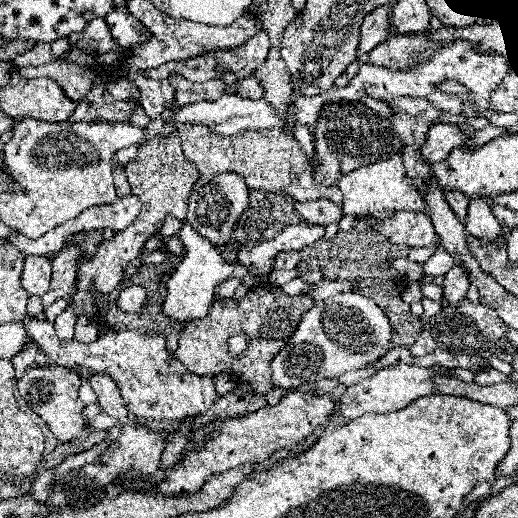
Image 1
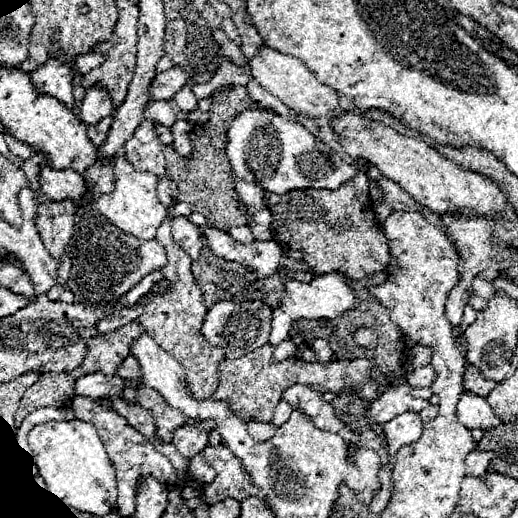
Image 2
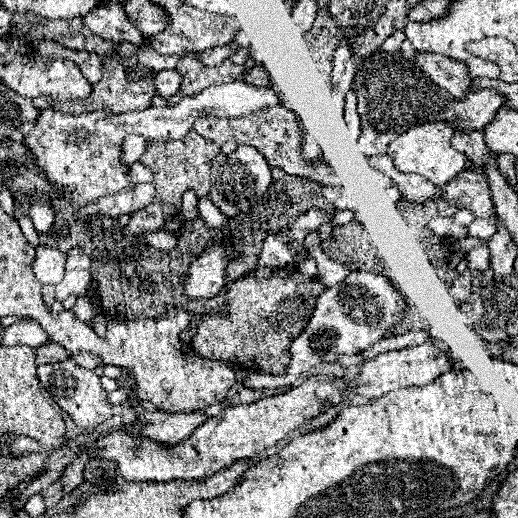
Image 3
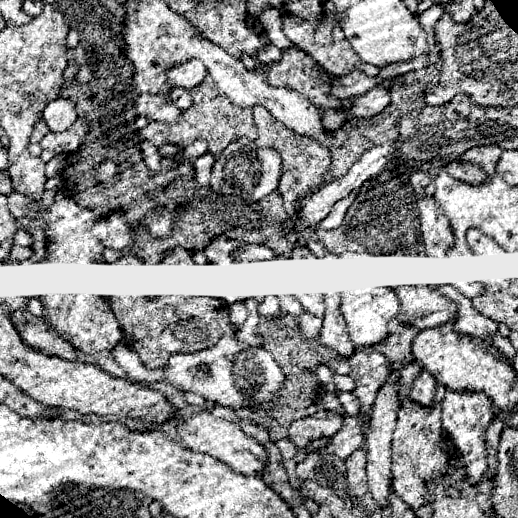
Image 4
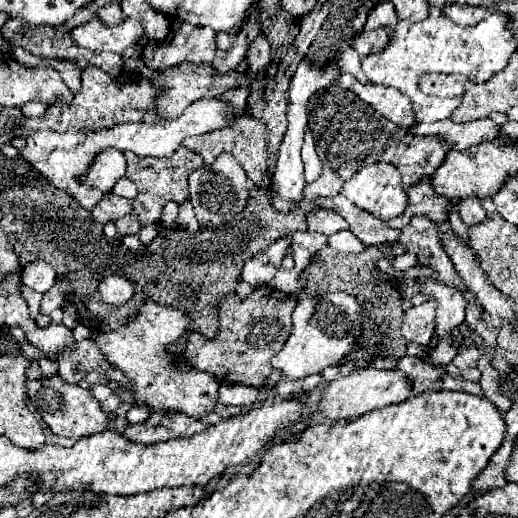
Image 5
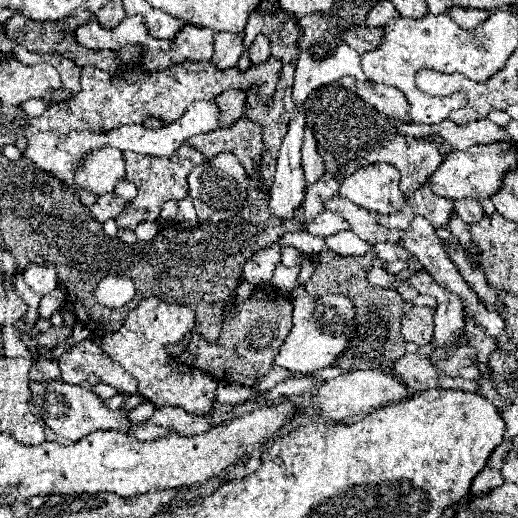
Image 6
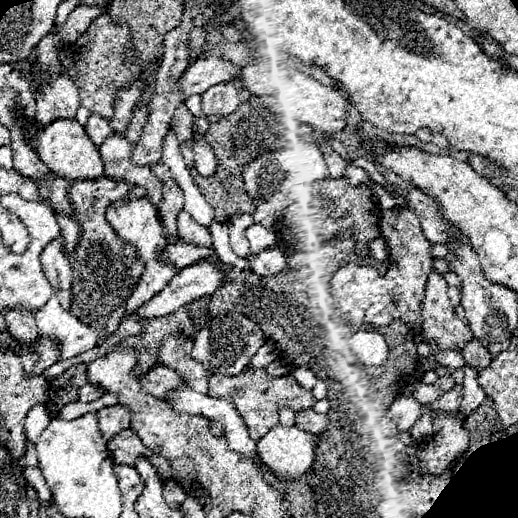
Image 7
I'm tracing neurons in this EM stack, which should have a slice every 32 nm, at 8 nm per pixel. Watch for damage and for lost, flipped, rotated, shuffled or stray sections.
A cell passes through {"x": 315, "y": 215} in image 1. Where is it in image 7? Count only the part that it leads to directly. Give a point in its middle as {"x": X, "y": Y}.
{"x": 192, "y": 231}

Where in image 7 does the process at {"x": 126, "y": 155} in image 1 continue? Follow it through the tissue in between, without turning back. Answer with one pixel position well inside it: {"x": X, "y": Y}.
{"x": 288, "y": 451}

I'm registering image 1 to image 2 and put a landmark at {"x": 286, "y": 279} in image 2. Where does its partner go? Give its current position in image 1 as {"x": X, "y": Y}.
{"x": 227, "y": 269}

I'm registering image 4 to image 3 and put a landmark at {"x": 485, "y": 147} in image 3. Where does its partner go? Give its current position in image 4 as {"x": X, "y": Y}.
{"x": 410, "y": 344}

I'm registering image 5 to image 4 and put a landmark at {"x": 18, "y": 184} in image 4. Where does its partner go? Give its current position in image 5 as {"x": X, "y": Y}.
{"x": 55, "y": 355}

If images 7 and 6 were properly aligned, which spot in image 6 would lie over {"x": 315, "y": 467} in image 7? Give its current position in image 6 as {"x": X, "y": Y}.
{"x": 66, "y": 183}

